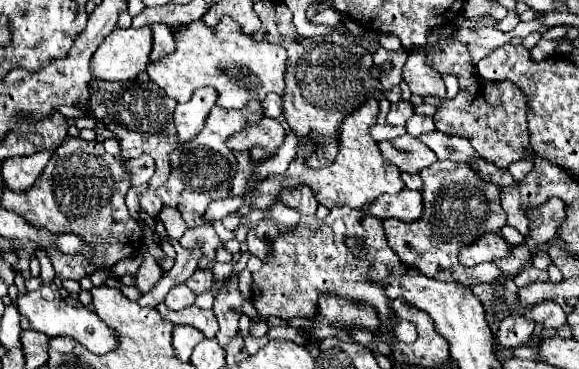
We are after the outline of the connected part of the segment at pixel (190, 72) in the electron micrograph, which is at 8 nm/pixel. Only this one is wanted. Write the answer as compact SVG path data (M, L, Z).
M222 17L214 27L208 27L202 19L190 21L176 31L174 41L174 53L150 61L146 73L150 81L178 103L186 103L200 87L214 87L220 95L218 105L226 109L240 109L250 99L262 101L270 91L278 95L284 91L284 47L268 41L254 41L250 35L242 33L240 25L230 17Z

